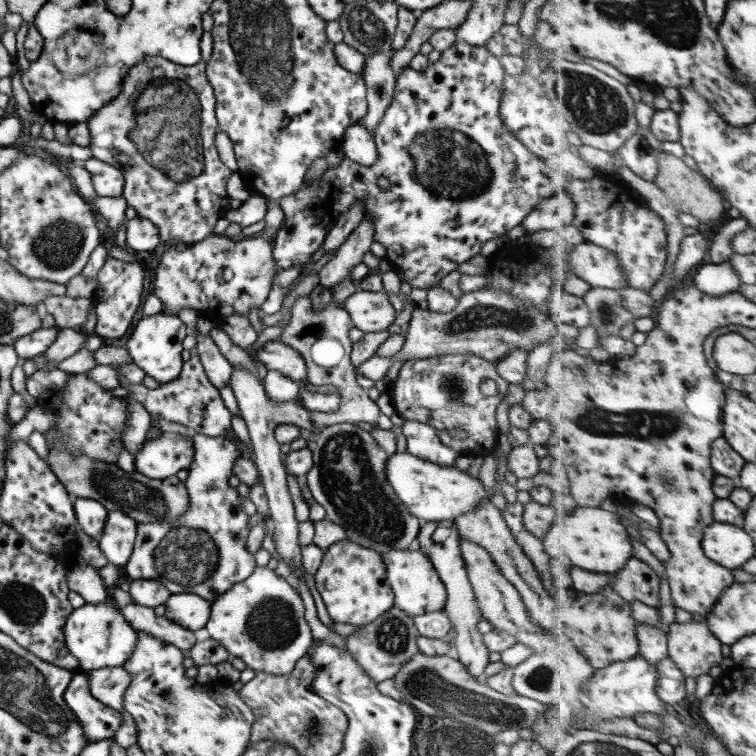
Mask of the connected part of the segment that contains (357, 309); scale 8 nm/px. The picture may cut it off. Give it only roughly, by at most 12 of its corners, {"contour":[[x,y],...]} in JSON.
{"contour":[[351,289],[343,306],[361,333],[381,332],[396,316],[383,290]]}

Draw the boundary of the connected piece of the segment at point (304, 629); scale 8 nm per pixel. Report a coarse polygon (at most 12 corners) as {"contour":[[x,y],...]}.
{"contour":[[259,566],[204,628],[247,669],[287,675],[313,639],[299,594]]}

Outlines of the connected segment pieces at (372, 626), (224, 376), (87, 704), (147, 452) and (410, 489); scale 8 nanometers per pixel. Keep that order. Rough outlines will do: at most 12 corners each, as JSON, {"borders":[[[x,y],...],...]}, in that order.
{"borders":[[[392,606],[343,639],[377,685],[417,653],[412,616]],[[194,333],[203,372],[219,390],[229,382],[232,366],[209,335]],[[74,672],[63,700],[87,743],[112,738],[121,712],[91,696]],[[157,433],[135,451],[133,468],[167,479],[190,465],[191,438]],[[407,452],[386,478],[407,512],[453,520],[491,498],[479,478]]]}

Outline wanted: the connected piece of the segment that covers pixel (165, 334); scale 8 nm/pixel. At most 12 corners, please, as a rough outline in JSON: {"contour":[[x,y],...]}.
{"contour":[[161,312],[139,318],[124,341],[158,383],[181,370],[185,326]]}

